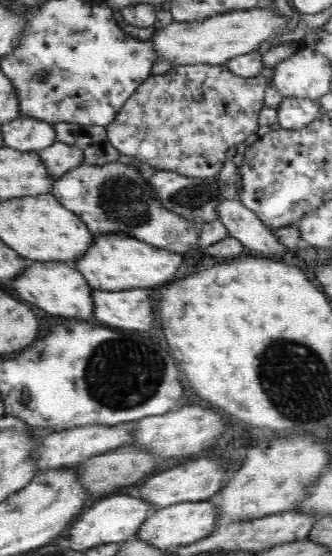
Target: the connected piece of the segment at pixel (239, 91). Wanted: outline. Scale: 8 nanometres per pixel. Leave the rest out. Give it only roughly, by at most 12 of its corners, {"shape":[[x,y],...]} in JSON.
{"shape":[[152,75],[106,128],[123,155],[216,175],[265,129],[265,76]]}

